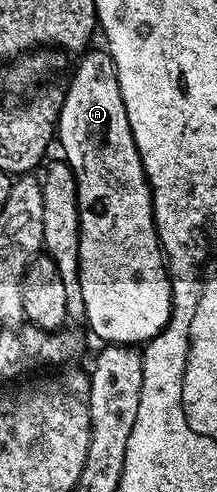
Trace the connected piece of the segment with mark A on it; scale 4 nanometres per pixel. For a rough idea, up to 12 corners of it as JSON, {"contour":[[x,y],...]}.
{"contour":[[107,51],[56,123],[83,319],[144,346],[172,317],[152,185]]}

